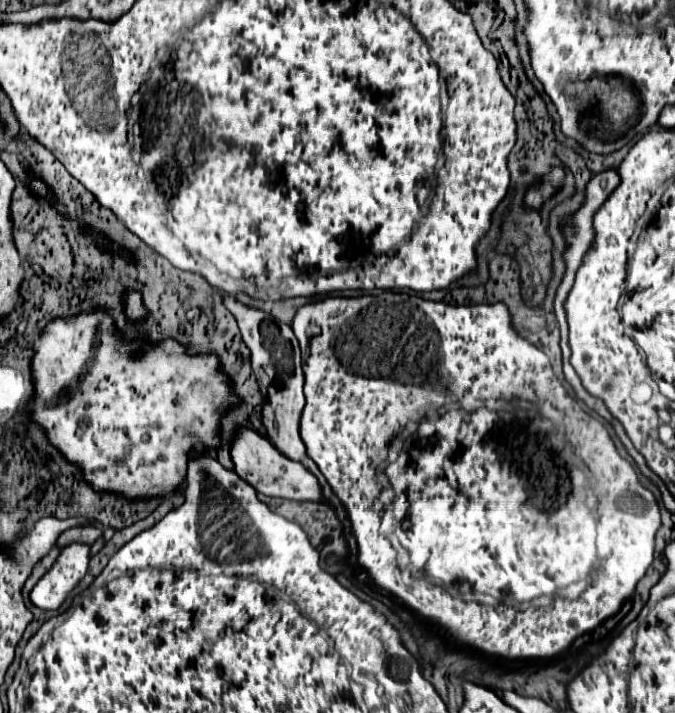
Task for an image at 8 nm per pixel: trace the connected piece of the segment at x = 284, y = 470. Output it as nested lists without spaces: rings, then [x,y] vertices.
[[[241,428],[233,448],[231,448],[231,458],[235,462],[235,472],[257,492],[271,496],[271,498],[287,498],[287,500],[297,500],[297,502],[327,502],[323,498],[323,490],[317,482],[317,478],[303,468],[299,462],[289,460],[283,456],[267,438],[259,436],[257,432],[249,428]]]

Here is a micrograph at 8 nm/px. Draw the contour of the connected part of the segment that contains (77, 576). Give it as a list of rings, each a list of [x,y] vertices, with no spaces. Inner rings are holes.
[[[71,544],[63,548],[53,568],[31,590],[29,594],[31,602],[43,610],[57,610],[65,596],[87,574],[87,566],[89,566],[89,546]]]

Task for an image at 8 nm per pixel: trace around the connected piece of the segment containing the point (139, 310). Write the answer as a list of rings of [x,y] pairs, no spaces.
[[[129,290],[125,294],[125,312],[127,312],[127,318],[129,320],[141,320],[147,314],[145,308],[143,308],[143,304],[141,304],[141,298],[139,296],[141,294],[135,292],[135,290]]]

